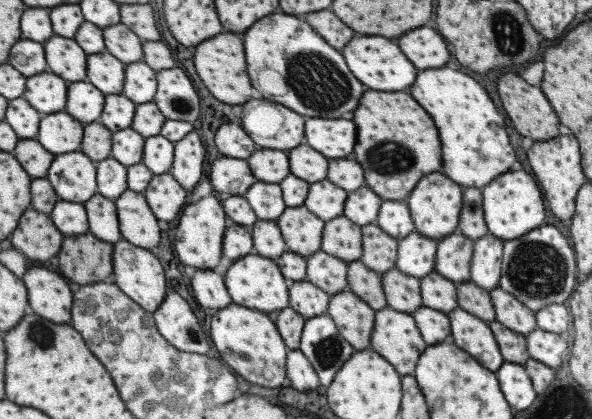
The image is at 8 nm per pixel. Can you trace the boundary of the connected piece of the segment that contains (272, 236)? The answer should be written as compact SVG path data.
M257 219L248 229L251 233L255 255L273 260L286 250L283 237L275 221Z

